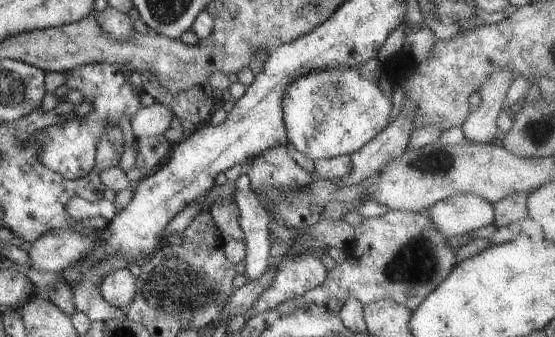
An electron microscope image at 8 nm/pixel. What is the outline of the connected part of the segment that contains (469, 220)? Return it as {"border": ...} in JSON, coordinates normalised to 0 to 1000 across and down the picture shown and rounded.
{"border":[[[823,576],[769,626],[778,674],[800,706],[858,688],[888,665],[888,608],[852,576]]]}

